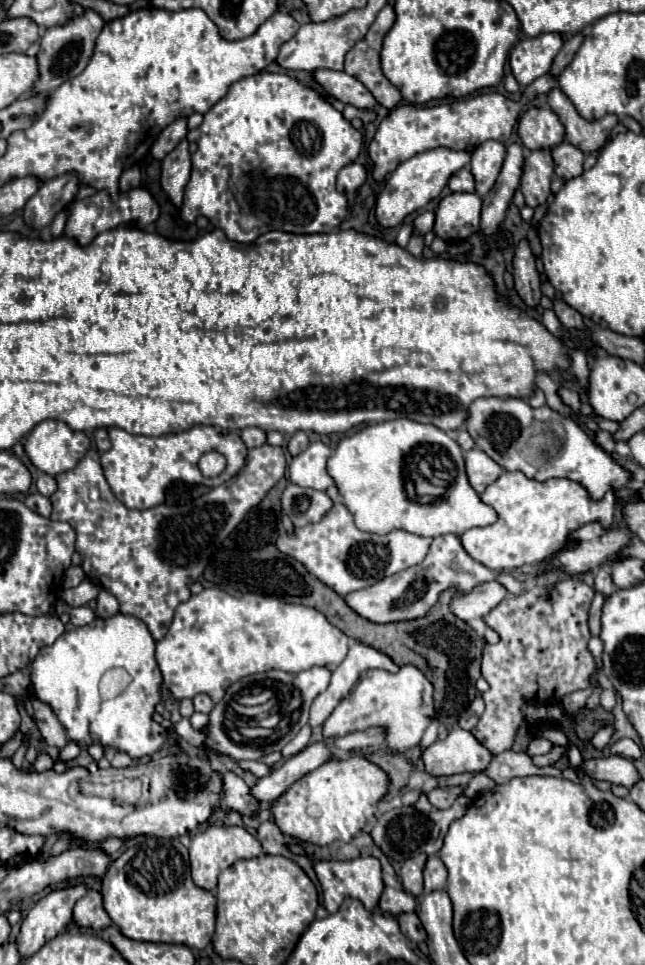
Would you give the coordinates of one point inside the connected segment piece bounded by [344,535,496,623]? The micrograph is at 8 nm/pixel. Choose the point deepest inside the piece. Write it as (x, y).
(409, 594)

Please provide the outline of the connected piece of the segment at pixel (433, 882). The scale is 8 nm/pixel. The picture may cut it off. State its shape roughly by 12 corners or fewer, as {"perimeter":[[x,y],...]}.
{"perimeter":[[436,855],[424,867],[424,893],[446,889],[446,867]]}

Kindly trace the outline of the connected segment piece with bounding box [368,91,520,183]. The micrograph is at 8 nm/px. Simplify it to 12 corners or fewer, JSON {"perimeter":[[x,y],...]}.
{"perimeter":[[500,93],[402,103],[368,145],[374,181],[436,147],[508,141],[520,105]]}

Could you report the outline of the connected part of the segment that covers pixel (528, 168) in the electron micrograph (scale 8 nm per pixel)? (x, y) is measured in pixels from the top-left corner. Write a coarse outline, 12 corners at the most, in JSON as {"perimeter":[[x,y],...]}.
{"perimeter":[[550,149],[526,155],[520,183],[528,207],[548,201]]}

